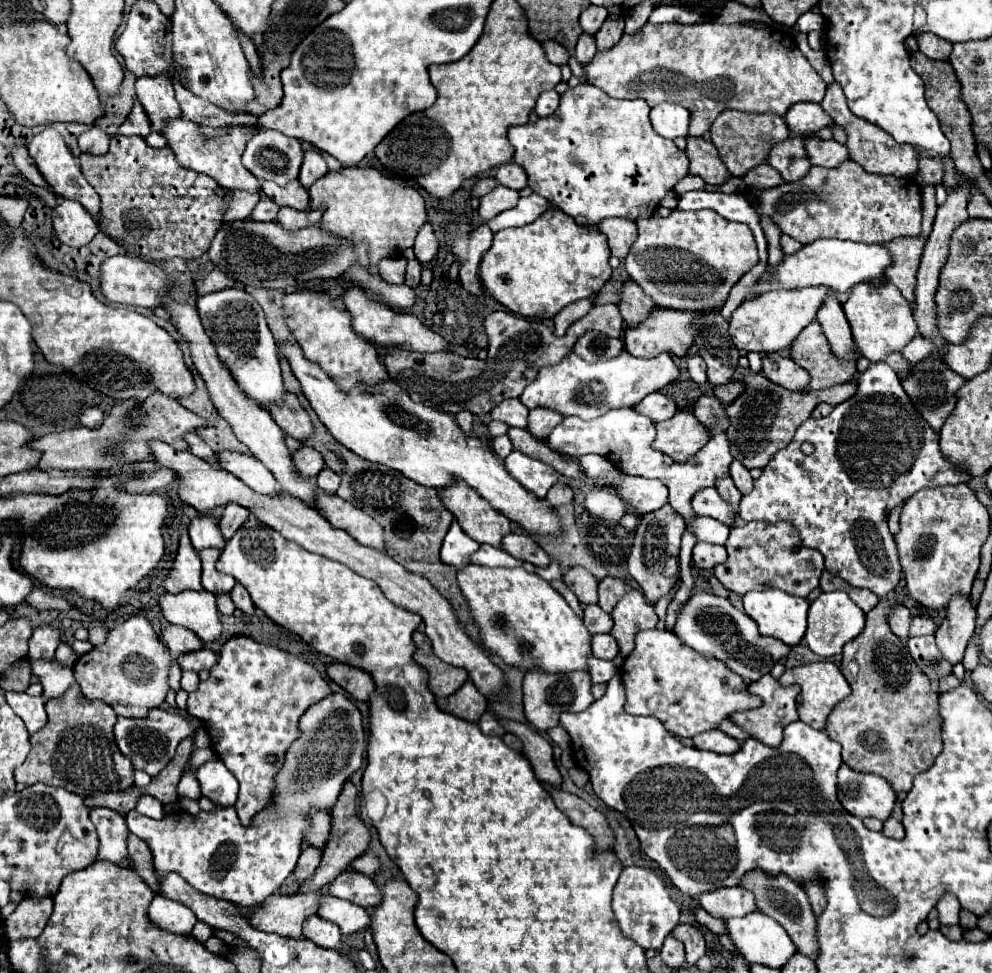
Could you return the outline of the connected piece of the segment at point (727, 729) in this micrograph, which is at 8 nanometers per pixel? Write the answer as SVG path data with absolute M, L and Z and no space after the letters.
M729 718L721 722L721 726L719 726L719 730L723 730L725 734L729 734L729 736L733 736L733 738L737 738L737 740L741 740L741 742L745 742L747 738L751 738L751 736L747 736L745 732L741 732L741 728L739 728L739 726L735 724L735 722L731 722Z

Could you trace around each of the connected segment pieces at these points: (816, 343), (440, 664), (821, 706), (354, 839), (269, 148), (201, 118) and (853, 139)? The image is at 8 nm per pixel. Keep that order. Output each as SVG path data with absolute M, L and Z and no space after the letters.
M813 320L791 344L791 360L809 372L809 386L803 392L823 390L835 384L843 384L857 374L857 352L853 350L848 359L838 359L819 326Z
M415 630L413 642L417 646L413 658L429 672L429 688L435 696L451 696L455 690L461 688L463 682L467 682L467 672L463 668L449 666L433 654L431 640L425 636L425 632Z
M815 662L815 664L805 664L805 666L785 670L783 676L779 678L779 682L783 686L789 686L789 684L799 684L801 686L801 698L799 698L799 704L797 704L799 720L809 724L815 730L823 730L825 722L827 722L827 716L835 708L835 704L839 700L847 698L847 694L851 694L851 688L849 688L847 680L843 678L841 670L833 662Z
M347 780L347 784L343 784L343 790L341 790L341 794L339 794L339 800L335 802L335 806L333 806L333 810L331 810L331 812L333 812L333 818L335 818L335 836L333 836L333 840L327 844L319 868L315 870L315 874L313 874L311 880L307 880L303 886L291 886L289 892L295 894L295 892L321 890L321 888L327 886L331 880L335 880L335 876L339 876L339 872L343 872L357 856L361 856L361 854L367 850L369 840L371 840L371 834L369 834L367 826L363 824L363 820L359 818L357 804L359 804L357 788L351 784L351 780Z
M277 130L257 132L245 148L243 166L251 170L259 182L273 180L285 186L299 176L303 148L297 138L287 138Z
M175 76L175 92L177 92L177 100L181 104L183 116L187 116L195 124L203 124L203 126L229 126L229 124L255 126L257 124L257 116L251 116L251 114L235 116L235 114L223 112L223 108L219 110L215 104L207 104L205 100L195 98L193 92L189 92L187 88L181 86L177 76Z
M831 84L827 86L827 94L821 102L821 108L831 116L833 124L843 128L845 134L847 134L847 150L849 150L849 156L851 160L855 160L857 164L861 164L867 172L873 172L873 174L891 174L891 176L911 176L917 172L919 168L919 156L917 152L913 150L913 146L909 144L897 144L887 132L883 132L881 128L873 126L871 122L863 120L863 118L857 118L849 108L847 108L847 102L845 102L845 96L843 96L843 90L839 84Z

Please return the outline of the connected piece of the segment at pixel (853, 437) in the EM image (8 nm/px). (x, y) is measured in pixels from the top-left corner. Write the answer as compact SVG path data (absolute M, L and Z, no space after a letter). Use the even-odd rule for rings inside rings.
M877 362L871 364L867 372L859 374L859 388L853 398L835 406L829 416L819 420L809 418L797 428L791 444L779 450L763 468L763 474L755 480L753 492L741 498L739 516L745 522L791 522L799 530L803 544L825 556L825 568L831 574L885 598L901 580L897 546L885 522L889 510L905 504L921 488L967 484L969 480L971 474L967 474L963 466L953 464L941 454L939 434L919 416L897 374L887 364ZM803 442L811 442L815 452L809 456L803 454Z

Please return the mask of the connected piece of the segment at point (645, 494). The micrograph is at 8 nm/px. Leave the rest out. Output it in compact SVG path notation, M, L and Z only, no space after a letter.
M623 474L623 482L615 488L639 516L659 510L663 504L667 504L667 486L661 480Z

